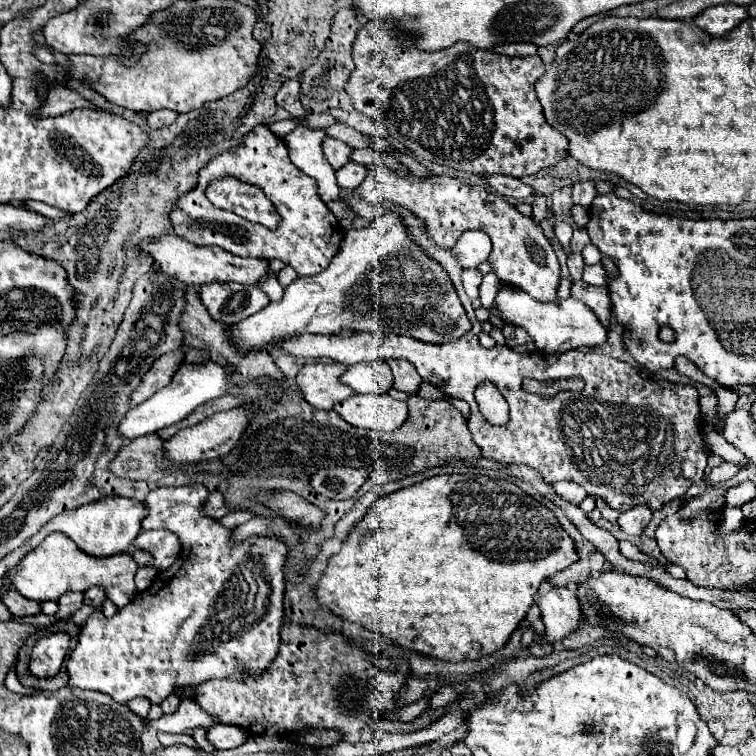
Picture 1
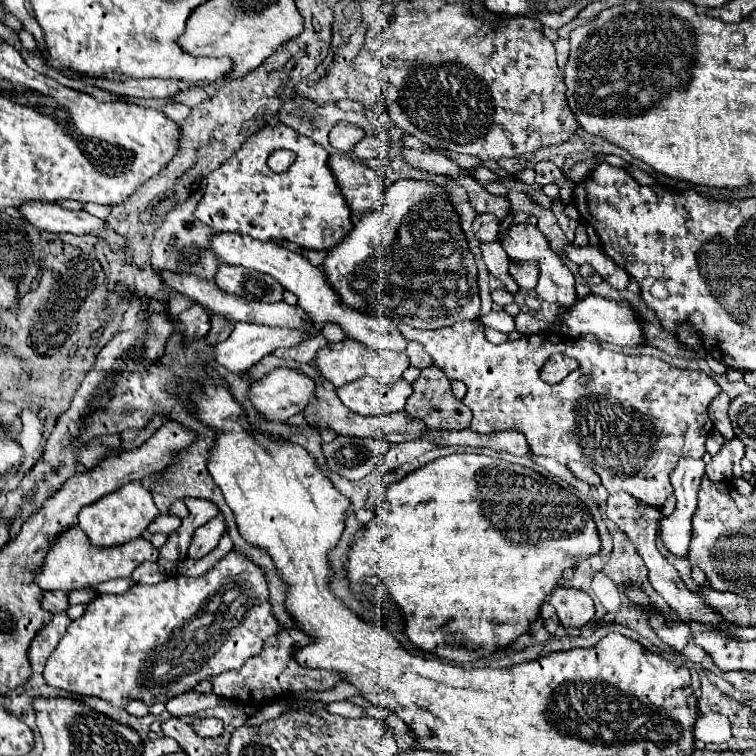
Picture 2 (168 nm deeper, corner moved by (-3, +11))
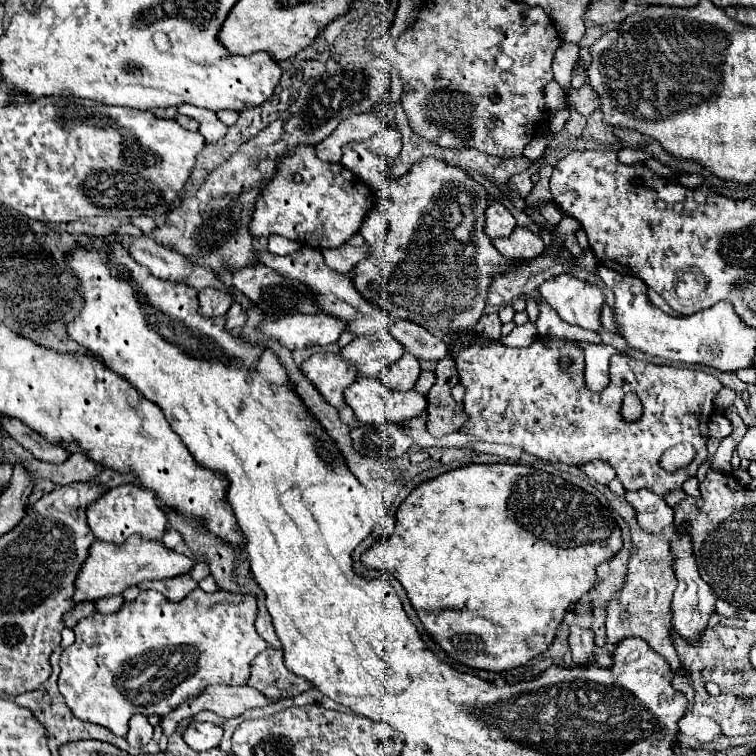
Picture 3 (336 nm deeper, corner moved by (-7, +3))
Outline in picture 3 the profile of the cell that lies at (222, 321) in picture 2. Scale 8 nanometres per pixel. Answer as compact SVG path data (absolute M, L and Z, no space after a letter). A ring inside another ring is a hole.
M232 305L226 313L226 329L232 331L234 327L242 327L246 323L246 313L242 313L242 305Z

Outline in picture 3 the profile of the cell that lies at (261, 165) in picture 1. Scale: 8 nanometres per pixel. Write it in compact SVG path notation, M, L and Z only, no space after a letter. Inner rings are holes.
M300 145L298 149L276 159L276 173L270 181L264 183L260 195L254 201L252 219L248 223L248 233L252 239L266 239L270 235L282 235L296 243L308 245L312 249L334 249L344 245L354 233L358 233L366 211L372 207L372 193L340 163L326 163L316 157L316 147ZM294 173L302 175L302 181L294 181Z

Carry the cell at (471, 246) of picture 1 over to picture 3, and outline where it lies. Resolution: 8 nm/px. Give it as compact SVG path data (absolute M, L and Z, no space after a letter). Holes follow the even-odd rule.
M494 201L486 209L486 227L484 227L484 231L486 231L490 241L494 241L498 237L510 237L514 227L516 227L516 219L506 211L504 205Z

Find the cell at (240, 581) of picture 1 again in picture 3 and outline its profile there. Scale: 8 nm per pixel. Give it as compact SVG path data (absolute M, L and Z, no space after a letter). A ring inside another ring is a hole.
M196 587L182 601L168 601L158 591L140 591L136 601L124 603L120 611L112 615L92 613L78 621L74 627L76 641L60 655L58 689L76 717L104 725L112 733L124 737L128 733L128 721L136 713L166 717L184 701L200 697L210 685L246 685L252 659L268 647L254 627L256 617L258 601L256 595L250 593L232 593L224 589L206 593Z

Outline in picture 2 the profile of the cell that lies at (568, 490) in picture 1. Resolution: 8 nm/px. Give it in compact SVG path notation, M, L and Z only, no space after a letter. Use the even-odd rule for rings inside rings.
M570 463L568 467L570 467L570 471L572 471L578 479L582 479L582 481L586 481L586 483L590 483L590 485L600 485L598 477L592 473L590 467L586 467L586 465L582 465L582 463Z

